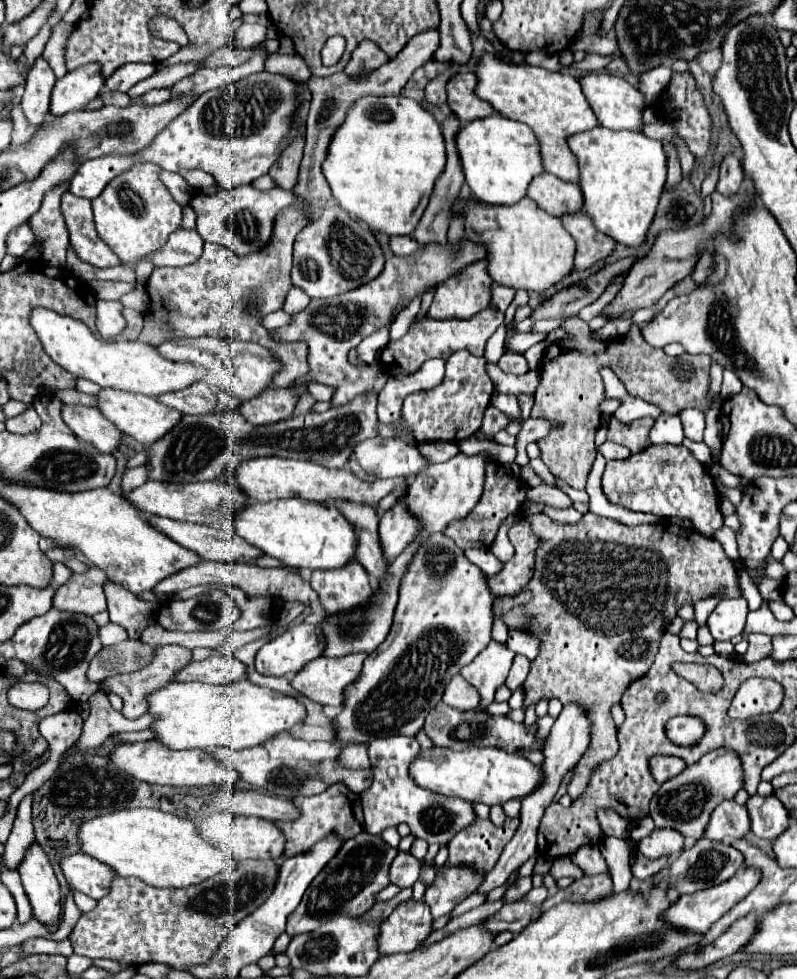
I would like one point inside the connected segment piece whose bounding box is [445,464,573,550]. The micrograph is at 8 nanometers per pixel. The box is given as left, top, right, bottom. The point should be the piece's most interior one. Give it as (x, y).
(502, 496)

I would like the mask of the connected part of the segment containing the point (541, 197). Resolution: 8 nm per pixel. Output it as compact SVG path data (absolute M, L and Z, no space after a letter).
M549 172L537 176L531 182L527 196L551 216L567 216L583 210L583 196L579 184L563 182Z

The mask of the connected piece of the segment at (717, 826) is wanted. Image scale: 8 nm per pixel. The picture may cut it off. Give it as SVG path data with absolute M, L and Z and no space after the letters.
M735 800L721 802L711 816L711 822L705 830L709 840L727 840L727 838L745 838L751 830L751 820L747 808Z

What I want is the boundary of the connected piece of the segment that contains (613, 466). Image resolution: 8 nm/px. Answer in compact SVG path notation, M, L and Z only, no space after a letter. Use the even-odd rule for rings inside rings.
M659 444L625 460L607 462L603 474L603 492L609 502L625 506L633 512L647 512L659 518L687 518L703 536L713 536L713 532L723 526L719 494L713 478L683 444Z

